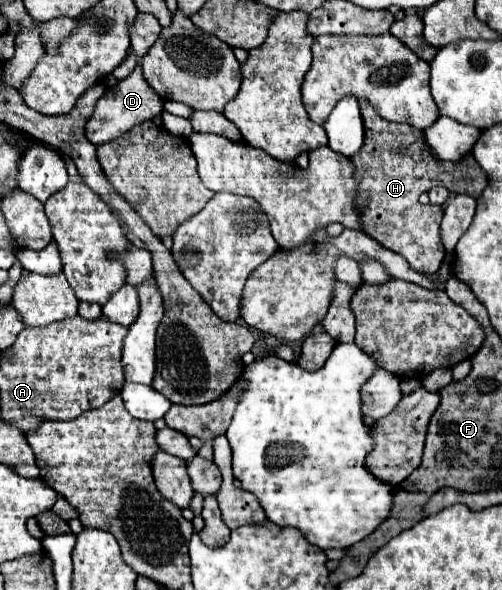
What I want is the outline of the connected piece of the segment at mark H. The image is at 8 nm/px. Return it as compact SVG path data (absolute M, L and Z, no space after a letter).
M360 102L360 110L366 138L360 152L352 156L352 162L360 184L356 206L362 218L362 230L374 236L382 246L402 254L414 270L432 276L444 260L444 246L440 240L442 208L420 204L420 194L430 192L432 186L444 186L454 194L478 198L486 186L486 174L472 154L458 162L440 162L430 154L422 130L386 122L368 102Z

